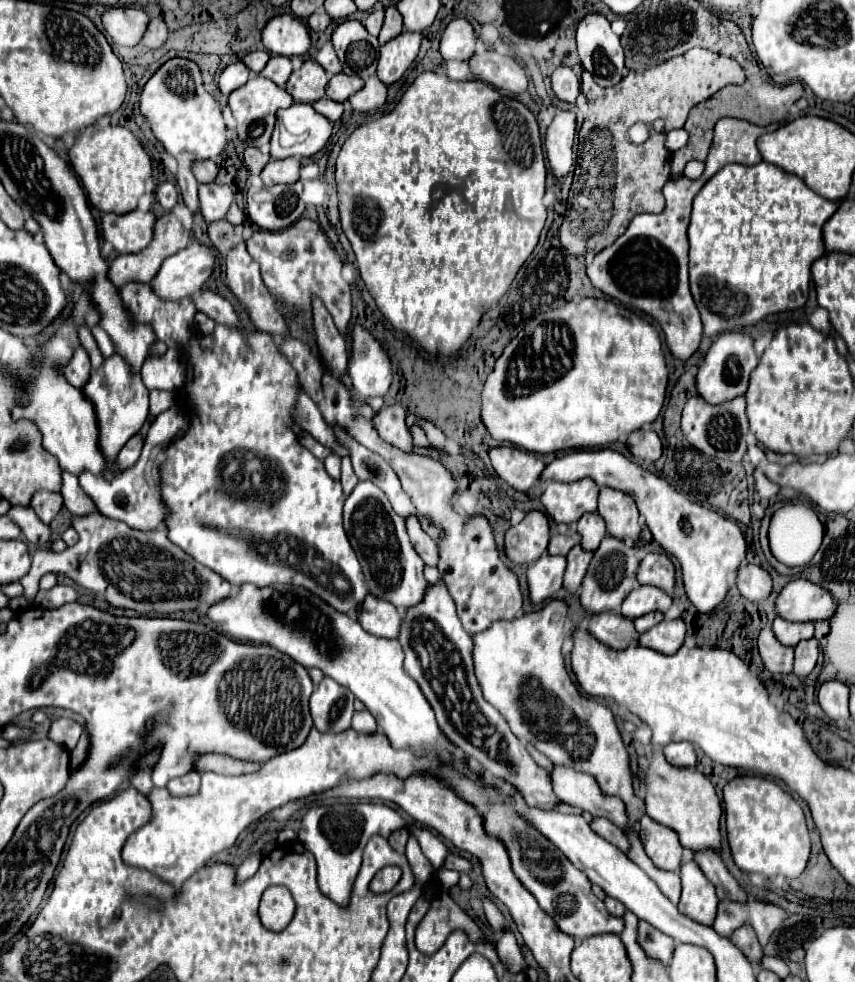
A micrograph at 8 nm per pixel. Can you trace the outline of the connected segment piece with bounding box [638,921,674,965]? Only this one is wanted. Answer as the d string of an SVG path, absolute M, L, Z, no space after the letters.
M640 921L638 925L638 943L650 953L650 957L660 959L664 965L670 961L670 953L674 951L674 939L666 937L664 933L658 933L652 925L646 925L646 921Z

